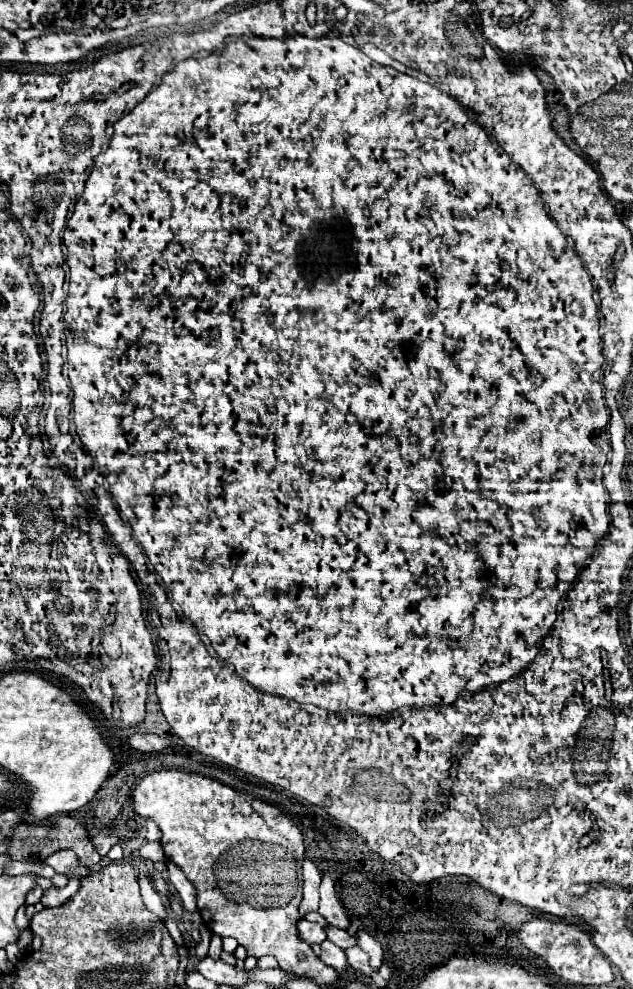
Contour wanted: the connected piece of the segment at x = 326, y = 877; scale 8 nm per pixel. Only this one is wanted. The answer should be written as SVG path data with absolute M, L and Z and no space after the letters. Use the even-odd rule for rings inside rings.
M331 872L323 874L323 880L321 880L319 914L327 920L329 926L335 926L335 928L347 928L349 926L345 910L337 898L337 892L335 892L335 882L333 882Z

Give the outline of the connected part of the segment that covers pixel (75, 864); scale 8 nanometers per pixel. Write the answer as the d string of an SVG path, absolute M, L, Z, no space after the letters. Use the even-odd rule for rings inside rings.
M57 850L55 854L51 854L49 858L45 858L45 864L53 866L57 874L65 874L65 876L79 876L85 878L91 870L87 866L81 866L77 860L77 854L73 850Z

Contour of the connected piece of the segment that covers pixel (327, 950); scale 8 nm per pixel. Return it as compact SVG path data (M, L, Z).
M325 940L325 942L321 942L321 956L319 956L327 966L333 966L337 972L341 972L341 970L345 970L345 966L347 966L347 956L345 956L345 952L337 946L337 944L333 944L331 940Z

